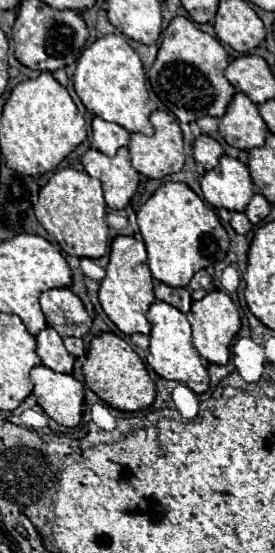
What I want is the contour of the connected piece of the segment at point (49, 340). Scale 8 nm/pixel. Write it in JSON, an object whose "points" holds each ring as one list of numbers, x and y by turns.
{"points":[[46,327,36,335,36,347,46,367,50,367,56,373,72,373,74,357,68,355,62,337,52,327]]}

